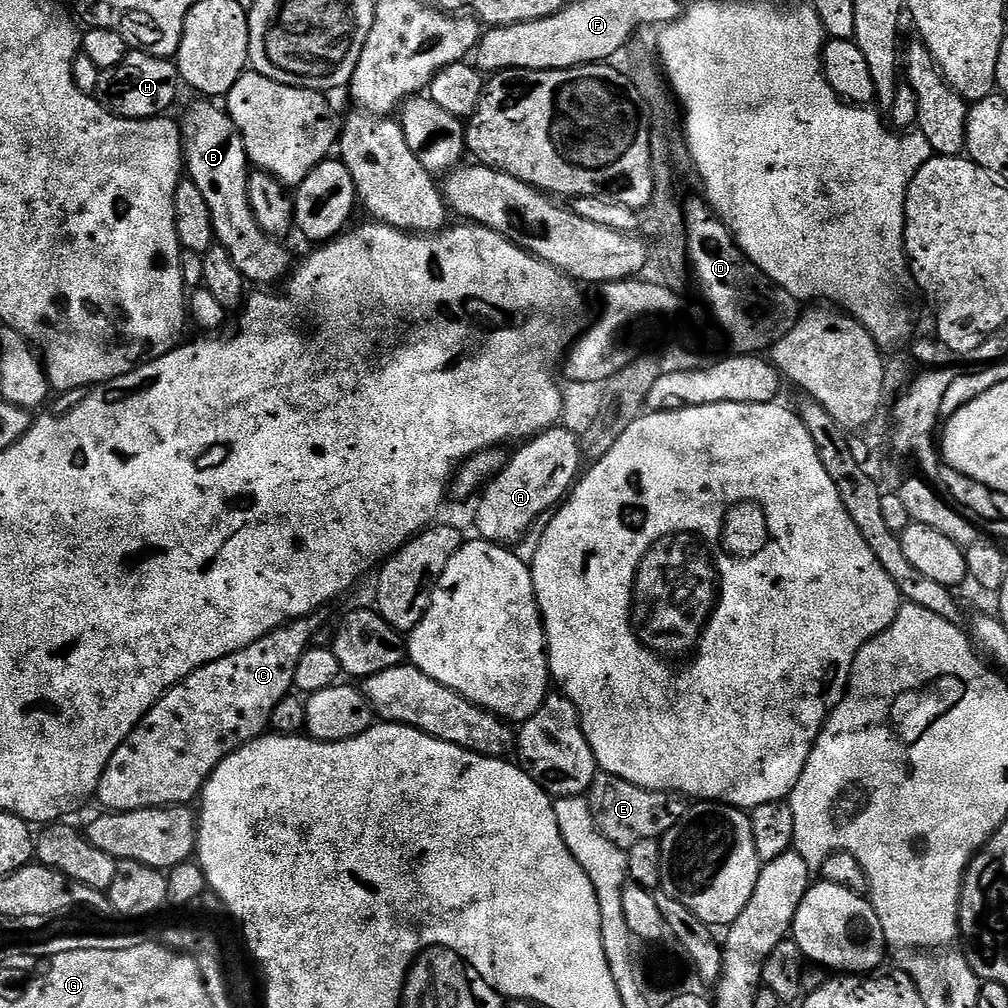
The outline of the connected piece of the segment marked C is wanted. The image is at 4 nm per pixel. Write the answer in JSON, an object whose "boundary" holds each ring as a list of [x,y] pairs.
{"boundary":[[[309,614],[282,624],[253,644],[247,644],[242,650],[194,670],[179,684],[168,689],[156,705],[144,713],[144,717],[118,746],[118,750],[114,750],[94,790],[95,799],[100,799],[105,809],[114,812],[132,812],[135,808],[157,806],[184,806],[195,801],[203,792],[208,775],[231,752],[261,735],[269,727],[274,706],[278,706],[278,702],[282,702],[282,698],[293,691],[294,670],[298,670],[298,658],[302,658],[317,630],[316,618]]]}

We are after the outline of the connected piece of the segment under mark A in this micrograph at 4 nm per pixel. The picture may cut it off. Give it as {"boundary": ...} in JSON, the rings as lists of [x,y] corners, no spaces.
{"boundary":[[[563,426],[547,428],[535,436],[523,441],[516,453],[511,453],[507,464],[486,484],[479,493],[480,501],[476,504],[476,532],[475,535],[492,544],[505,546],[515,545],[515,540],[539,518],[540,515],[551,513],[567,497],[571,487],[581,475],[582,453],[579,442],[574,434]]]}

